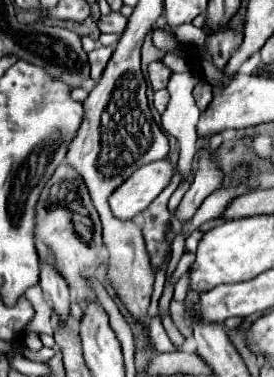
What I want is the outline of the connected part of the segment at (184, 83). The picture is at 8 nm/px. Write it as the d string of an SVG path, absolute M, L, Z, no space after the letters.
M191 71L173 73L166 87L171 93L171 101L167 105L167 111L161 115L161 121L163 121L163 129L171 133L181 147L179 165L177 165L181 183L189 179L191 163L197 153L197 121L201 111L195 105L193 89L200 79L199 74Z

